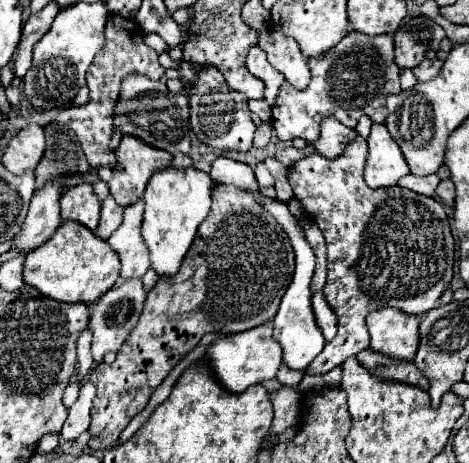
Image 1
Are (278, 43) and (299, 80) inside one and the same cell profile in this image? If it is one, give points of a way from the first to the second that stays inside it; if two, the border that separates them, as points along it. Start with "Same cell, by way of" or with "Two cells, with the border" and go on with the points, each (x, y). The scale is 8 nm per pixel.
Same cell, by way of (290, 66)

